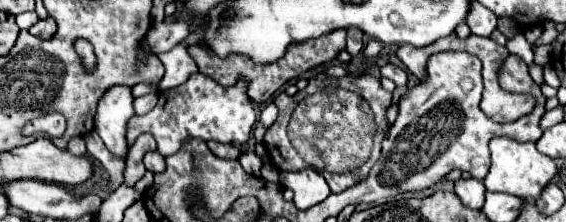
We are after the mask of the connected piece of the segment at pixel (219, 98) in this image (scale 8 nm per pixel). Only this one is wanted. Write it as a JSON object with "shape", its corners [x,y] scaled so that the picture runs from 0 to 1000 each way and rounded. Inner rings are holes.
{"shape":[[[341,333],[327,378],[292,405],[292,459],[288,414],[281,414],[281,459],[263,514],[231,523],[231,541],[224,550],[224,640],[231,658],[246,604],[267,595],[277,631],[277,676],[288,703],[309,694],[320,667],[320,640],[327,640],[327,622],[334,613],[355,631],[383,631],[398,649],[433,649],[443,613],[454,523],[429,396],[433,369],[419,369],[415,396],[398,396],[362,333]]]}

